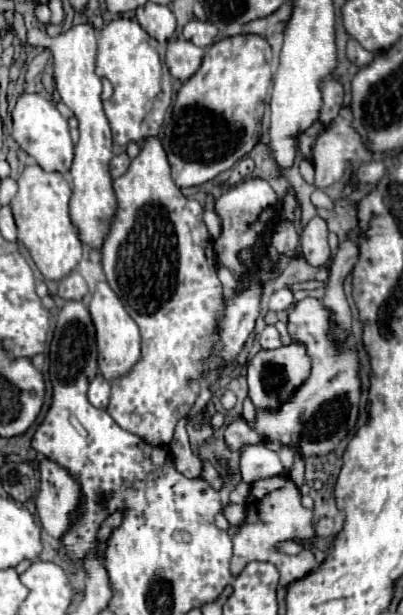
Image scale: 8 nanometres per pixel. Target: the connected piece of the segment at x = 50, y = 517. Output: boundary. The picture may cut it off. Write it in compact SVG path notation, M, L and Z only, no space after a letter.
M41 459L39 461L39 495L37 515L43 529L57 541L69 529L73 511L81 501L81 489L77 481L61 465Z

